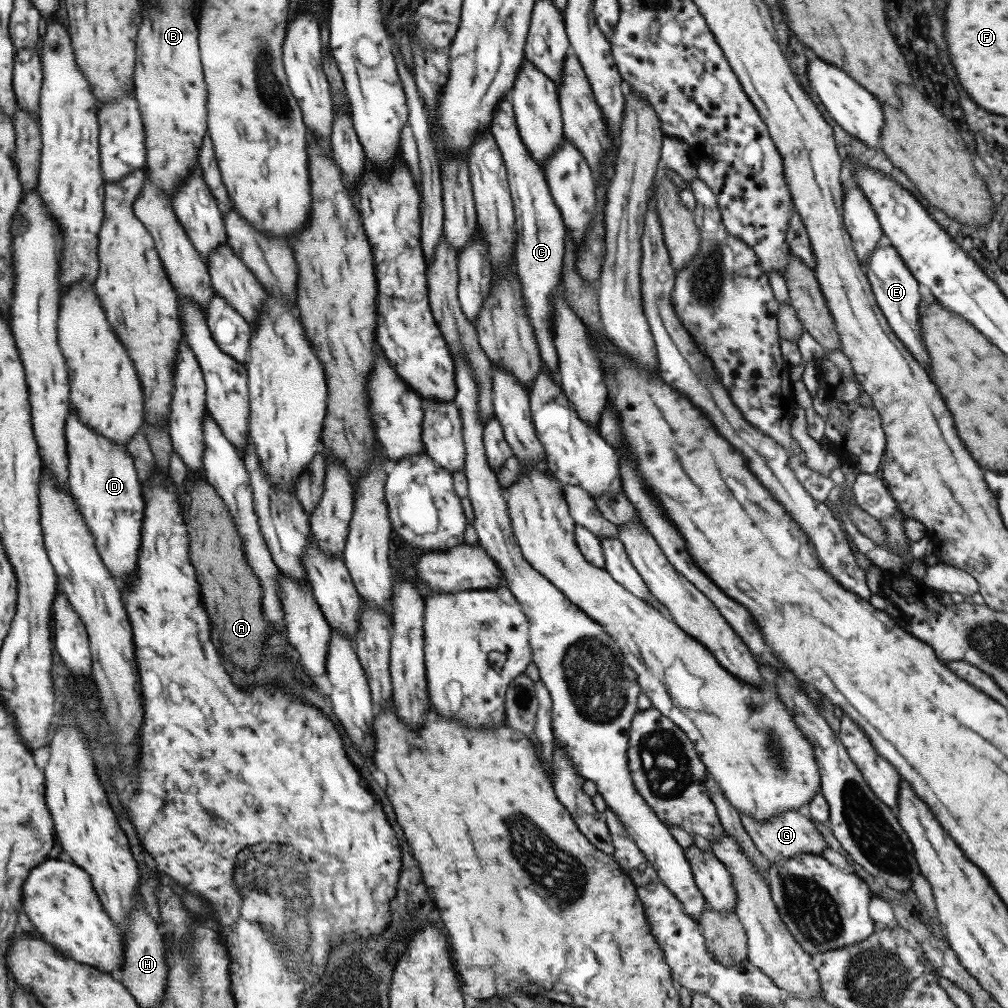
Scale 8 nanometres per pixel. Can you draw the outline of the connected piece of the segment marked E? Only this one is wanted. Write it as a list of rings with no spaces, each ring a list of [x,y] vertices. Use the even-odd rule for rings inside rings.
[[[876,246],[862,269],[870,284],[876,305],[886,318],[891,332],[907,349],[910,356],[922,365],[927,372],[927,364],[930,360],[921,340],[918,319],[918,304],[920,302],[919,292],[917,291],[918,282],[911,276],[909,269],[904,265],[898,252],[893,247]]]

